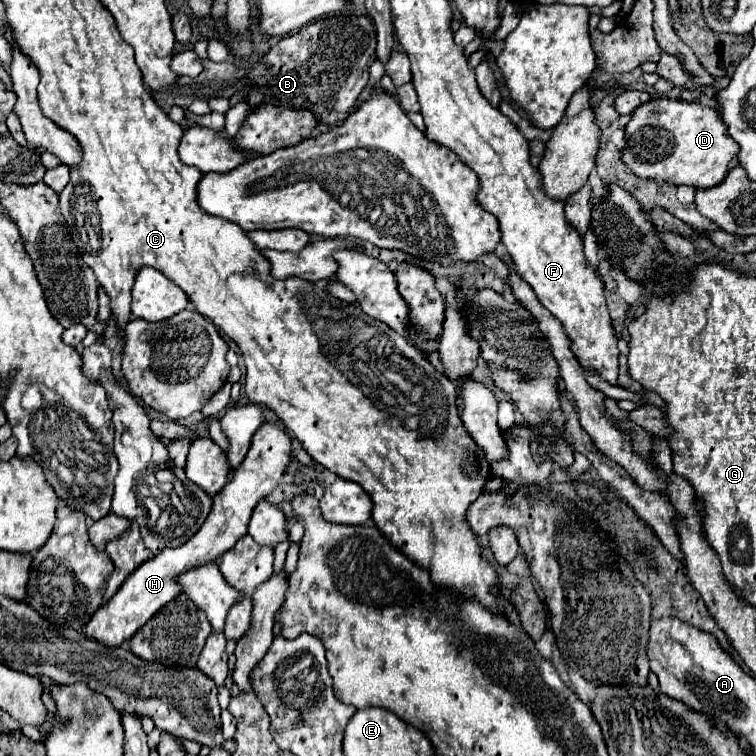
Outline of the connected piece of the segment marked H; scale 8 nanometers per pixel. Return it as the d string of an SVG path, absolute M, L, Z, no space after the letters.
M264 423L254 435L246 459L240 463L240 467L234 469L232 479L226 483L226 487L222 487L222 491L216 493L212 501L212 513L208 513L208 521L204 521L200 533L196 533L196 537L192 537L188 545L180 545L176 549L164 549L154 559L142 563L124 581L120 591L92 615L92 621L88 621L86 625L88 635L92 635L92 639L98 639L108 647L118 647L128 643L132 635L160 607L164 607L168 601L180 595L180 585L176 585L176 573L184 573L188 569L206 565L208 561L218 561L222 553L232 549L232 545L236 545L236 541L246 535L254 507L258 505L258 501L266 499L280 483L284 469L292 459L290 453L292 453L290 437L284 431L280 431L276 425Z

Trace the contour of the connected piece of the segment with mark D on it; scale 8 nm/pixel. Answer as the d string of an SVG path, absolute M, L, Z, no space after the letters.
M652 99L632 115L630 123L626 125L626 143L628 147L622 151L622 161L642 179L658 179L664 183L674 185L692 185L696 189L716 187L724 181L728 173L730 161L736 157L736 143L728 137L726 125L716 117L716 109L700 103L686 103L686 101L670 101L670 99Z

